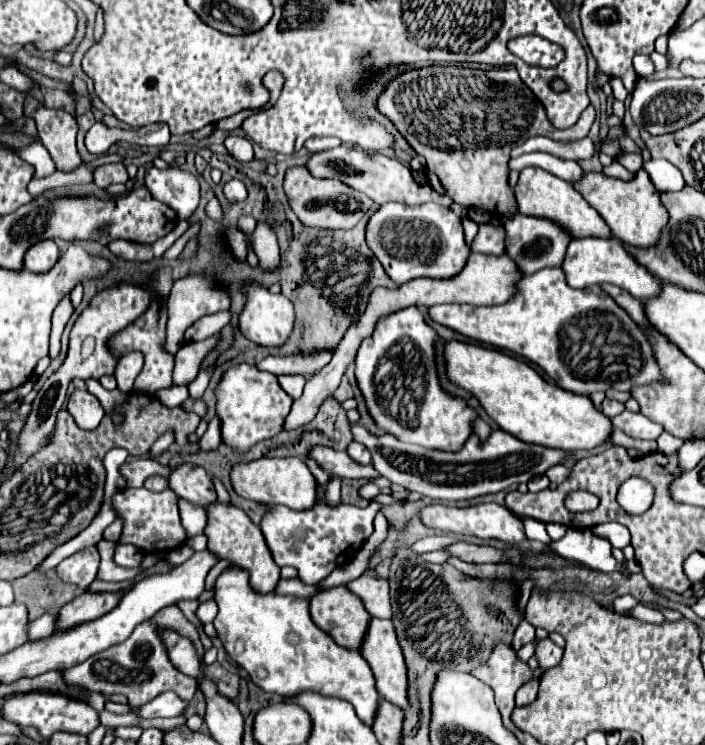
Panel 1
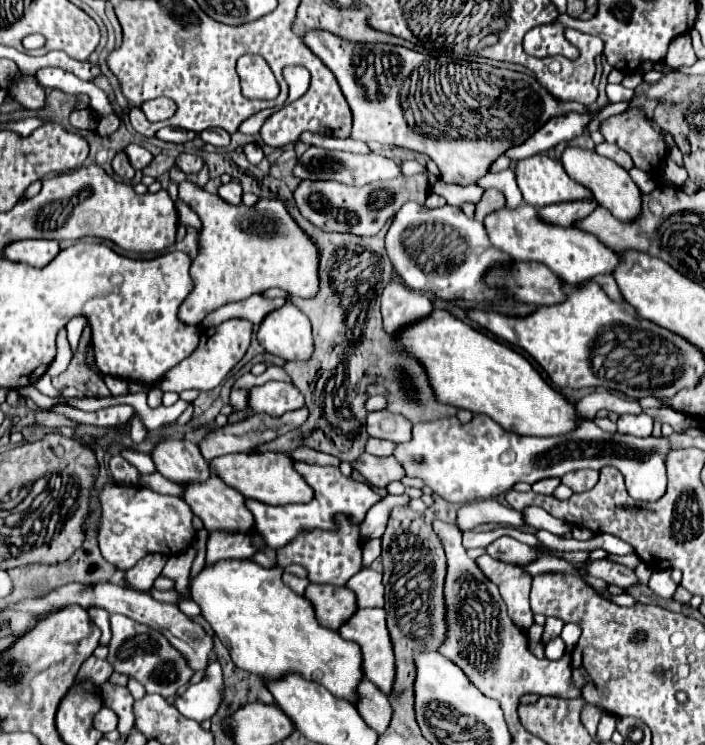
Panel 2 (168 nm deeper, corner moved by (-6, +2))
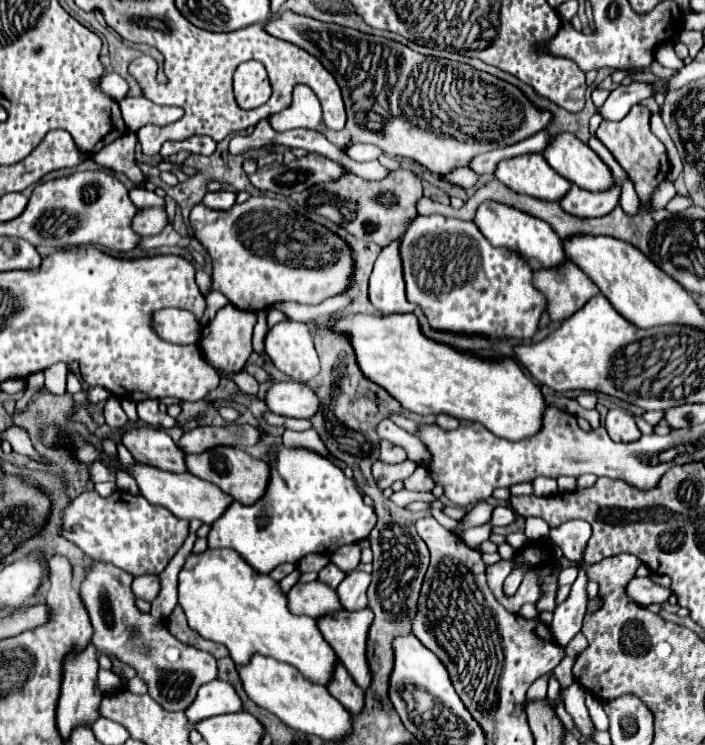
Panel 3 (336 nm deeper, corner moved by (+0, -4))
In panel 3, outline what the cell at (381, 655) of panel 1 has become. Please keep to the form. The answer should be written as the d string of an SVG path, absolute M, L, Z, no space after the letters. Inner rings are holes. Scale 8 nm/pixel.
M359 609L359 611L335 611L331 615L323 615L317 619L317 627L323 635L323 639L331 645L331 649L335 651L339 663L345 665L345 669L349 671L349 675L353 677L353 681L359 685L359 687L367 687L369 681L371 681L371 675L369 675L369 665L367 665L367 657L365 657L365 645L367 645L367 631L369 631L369 625L373 621L373 613L369 609Z

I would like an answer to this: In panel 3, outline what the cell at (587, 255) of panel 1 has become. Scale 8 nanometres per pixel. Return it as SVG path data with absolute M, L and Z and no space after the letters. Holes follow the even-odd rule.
M483 201L477 207L473 221L493 247L509 247L513 251L519 251L533 271L559 265L567 259L561 247L561 237L557 237L557 233L553 233L553 229L545 221L531 217L527 213L521 213L519 209L513 209L509 205L501 205L495 201Z

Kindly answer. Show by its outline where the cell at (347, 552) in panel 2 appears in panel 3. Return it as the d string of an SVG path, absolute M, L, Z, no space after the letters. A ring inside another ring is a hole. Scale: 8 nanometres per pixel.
M329 563L327 567L323 567L323 569L319 571L319 581L327 583L331 589L335 589L335 587L343 581L343 577L345 577L345 573L343 573L339 567L335 567L333 563Z

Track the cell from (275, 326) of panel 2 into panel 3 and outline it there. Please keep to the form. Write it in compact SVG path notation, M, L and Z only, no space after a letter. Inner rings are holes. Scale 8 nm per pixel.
M281 321L265 337L265 353L293 381L307 383L319 373L319 357L307 323Z

